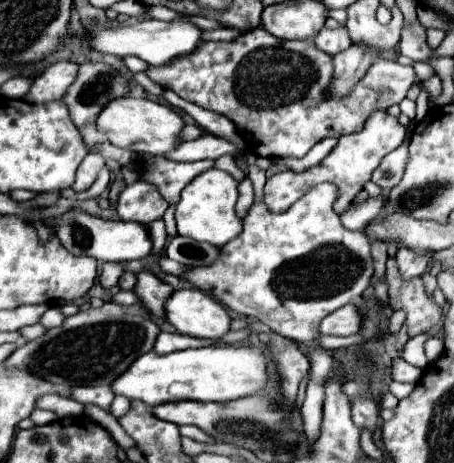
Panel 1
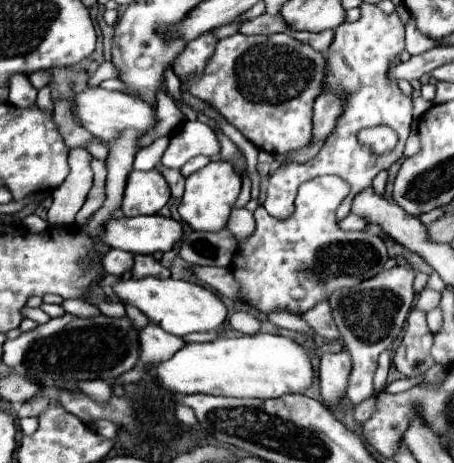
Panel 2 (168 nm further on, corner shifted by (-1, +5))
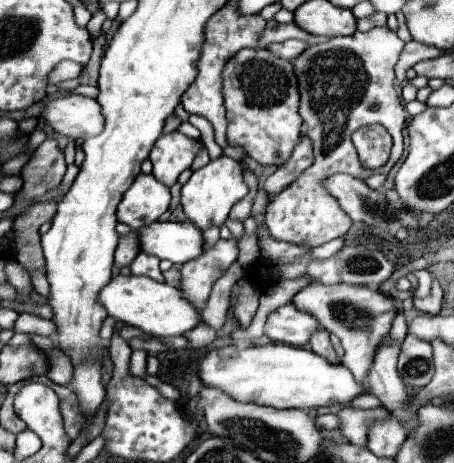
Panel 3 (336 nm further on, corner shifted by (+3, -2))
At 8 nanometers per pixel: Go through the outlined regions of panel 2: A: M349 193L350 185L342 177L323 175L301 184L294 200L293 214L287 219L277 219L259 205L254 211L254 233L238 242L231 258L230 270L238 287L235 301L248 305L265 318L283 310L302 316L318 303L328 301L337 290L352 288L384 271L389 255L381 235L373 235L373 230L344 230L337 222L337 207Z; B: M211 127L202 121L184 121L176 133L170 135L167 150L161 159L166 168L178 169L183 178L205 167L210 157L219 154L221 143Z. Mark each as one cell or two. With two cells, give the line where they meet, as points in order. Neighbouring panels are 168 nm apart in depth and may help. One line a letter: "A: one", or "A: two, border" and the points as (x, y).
A: one
B: two, border (209, 157), (203, 154), (194, 156), (179, 169)

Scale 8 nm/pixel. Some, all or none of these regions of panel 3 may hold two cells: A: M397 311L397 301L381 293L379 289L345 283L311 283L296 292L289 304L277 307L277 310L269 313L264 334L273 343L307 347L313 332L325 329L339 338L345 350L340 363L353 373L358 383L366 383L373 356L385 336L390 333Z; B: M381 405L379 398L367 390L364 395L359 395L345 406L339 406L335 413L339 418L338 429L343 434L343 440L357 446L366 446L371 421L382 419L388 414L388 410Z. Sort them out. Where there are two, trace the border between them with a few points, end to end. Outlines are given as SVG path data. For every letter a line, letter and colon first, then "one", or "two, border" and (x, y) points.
A: two, border (290, 303), (310, 313), (322, 328)
B: two, border (345, 406), (353, 408), (381, 406)

